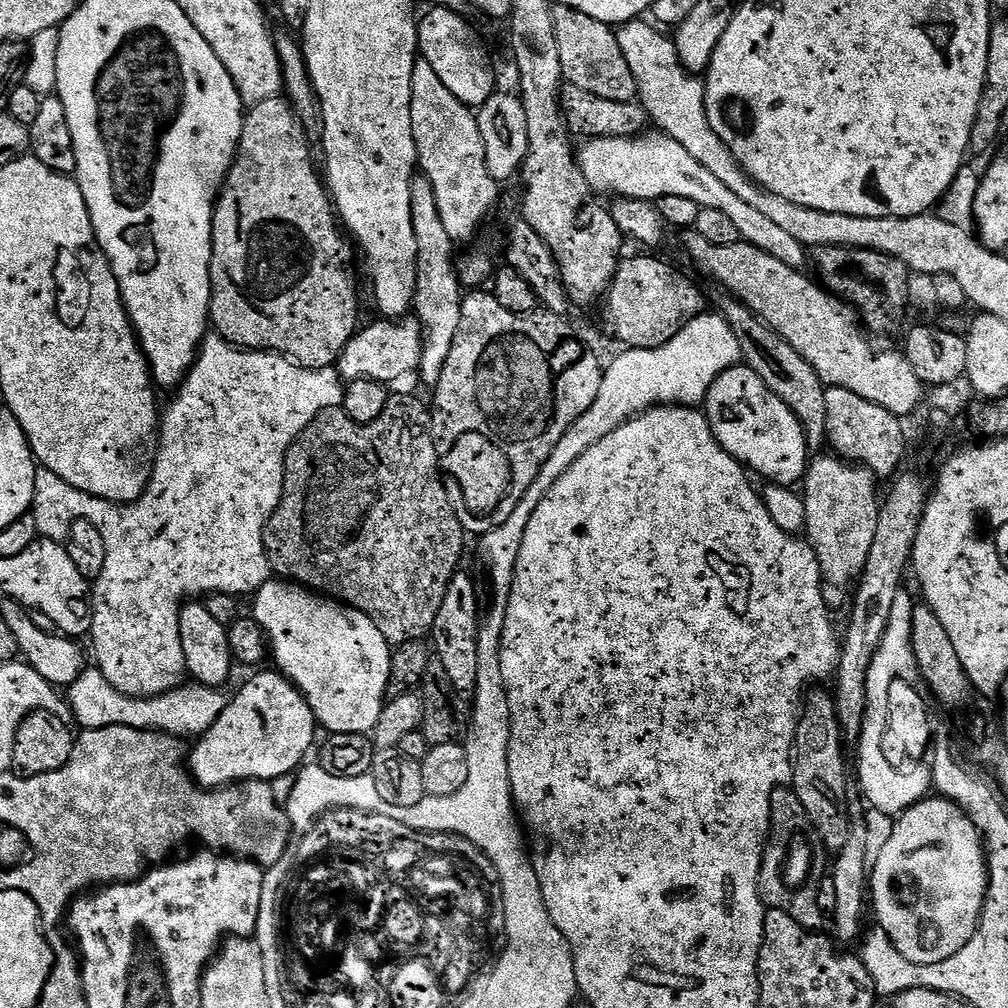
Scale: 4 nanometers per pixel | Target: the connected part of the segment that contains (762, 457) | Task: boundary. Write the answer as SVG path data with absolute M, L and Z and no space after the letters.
M737 366L723 372L708 391L706 415L718 443L745 469L781 486L796 486L803 481L810 449L802 426L790 406L771 392L754 370Z

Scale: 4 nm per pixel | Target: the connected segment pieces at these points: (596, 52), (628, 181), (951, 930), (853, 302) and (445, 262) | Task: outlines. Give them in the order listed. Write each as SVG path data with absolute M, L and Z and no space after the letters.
M562 2L553 7L552 17L554 35L558 38L558 58L562 58L562 74L567 83L590 90L590 94L598 94L598 98L610 98L610 102L637 99L634 74L630 74L613 25L598 22L598 18L590 18L590 14L582 14L582 10L574 10Z
M641 134L630 138L602 138L601 140L589 139L587 142L581 143L584 144L581 148L579 145L578 163L586 182L592 187L593 193L613 192L613 197L616 198L649 202L655 202L667 196L690 198L694 202L698 202L701 209L709 208L726 214L726 218L730 218L730 222L734 222L734 226L738 226L738 234L743 243L758 246L758 250L766 250L766 254L778 258L778 262L786 262L786 266L797 270L803 269L805 267L803 264L807 260L809 263L809 253L804 245L798 242L798 238L793 238L789 233L782 231L772 219L764 217L759 210L754 210L754 206L742 202L742 198L738 198L738 194L733 194L718 178L714 178L714 174L710 174L710 170L706 170L706 166L702 166L702 162L695 160L684 147L678 146L678 142L674 142L674 138L663 134L648 135Z
M925 798L918 801L913 808L907 808L905 812L895 817L892 833L888 836L888 841L880 848L880 853L875 853L874 863L870 868L870 904L876 907L875 923L882 929L886 930L886 934L890 938L890 942L894 942L894 946L899 950L901 957L915 964L933 964L934 962L942 962L948 960L954 954L958 954L958 950L962 950L962 946L966 946L966 942L970 942L970 938L976 932L977 926L980 924L980 911L984 909L984 895L988 893L988 862L986 859L986 848L982 843L980 831L974 826L974 822L965 812L960 809L960 805L953 804L947 798Z
M826 246L815 253L814 264L815 260L817 266L820 267L821 277L819 276L819 279L822 281L823 287L831 295L858 310L859 319L869 329L872 327L874 331L885 332L888 336L894 335L899 330L900 323L904 320L904 307L908 304L908 279L910 279L910 273L902 262L898 262L898 258L894 258L890 254L882 254L878 250Z
M423 174L412 178L410 214L414 222L414 242L418 244L414 316L420 321L424 334L424 353L420 359L418 376L421 376L428 386L434 386L442 378L446 358L450 358L450 350L454 346L454 334L458 334L462 285L457 257L452 257L454 242L450 234L446 234L446 226L442 226L434 190Z

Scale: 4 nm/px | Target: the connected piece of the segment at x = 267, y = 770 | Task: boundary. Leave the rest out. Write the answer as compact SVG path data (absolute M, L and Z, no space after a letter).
M264 670L257 671L257 676L250 677L249 680L237 690L236 697L233 698L232 696L231 699L227 701L225 709L222 710L221 716L218 717L217 721L214 722L212 726L210 726L208 732L201 735L199 739L195 741L197 742L196 749L193 747L190 752L190 771L192 779L195 780L200 787L210 789L222 788L233 782L239 782L241 780L266 780L269 782L276 782L276 779L278 779L279 776L284 776L287 772L289 772L289 774L295 773L297 769L305 763L306 757L304 757L304 755L311 750L312 743L314 743L313 748L317 743L316 732L318 733L318 725L316 722L316 715L314 715L314 713L310 710L310 706L306 702L306 698L292 685L292 681L287 680L286 677L280 675L279 671L262 671Z

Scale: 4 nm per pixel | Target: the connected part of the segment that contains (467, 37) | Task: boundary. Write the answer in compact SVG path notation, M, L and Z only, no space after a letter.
M429 7L427 11L418 20L419 55L434 66L434 74L442 78L442 86L446 86L446 90L450 90L458 102L478 110L498 88L496 76L492 73L492 60L479 34L464 21L461 13L434 7Z

